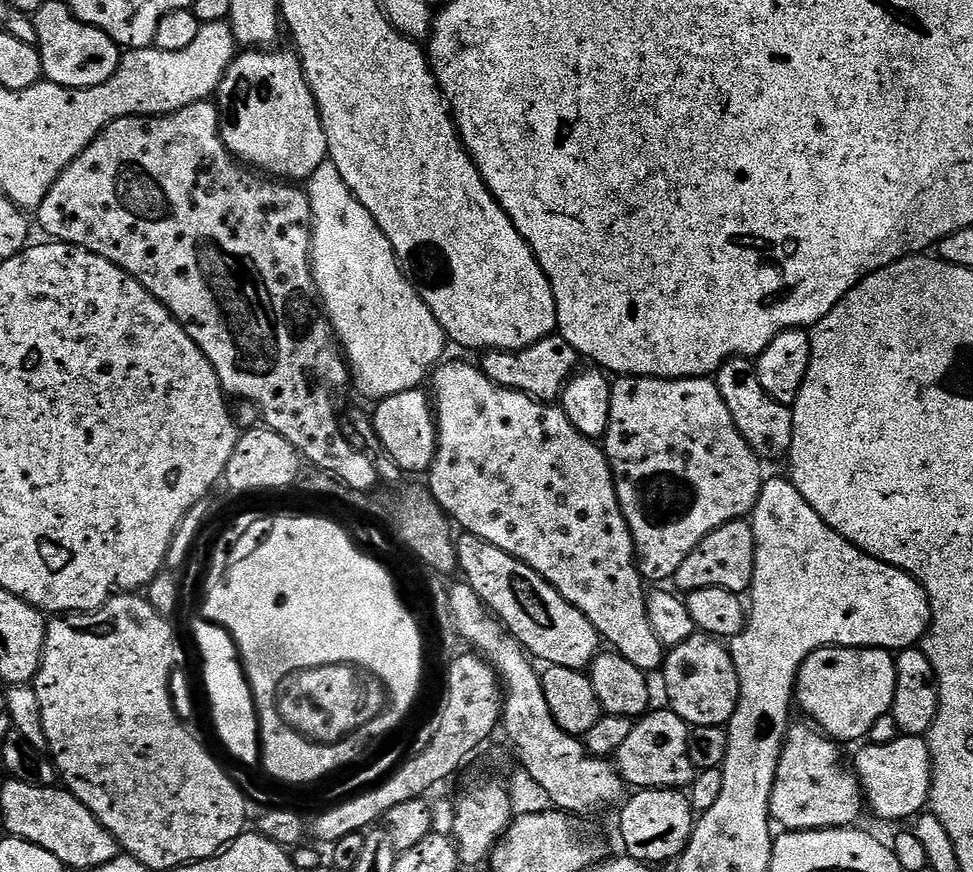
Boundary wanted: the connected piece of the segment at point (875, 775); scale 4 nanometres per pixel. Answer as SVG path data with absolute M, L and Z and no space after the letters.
M899 735L885 744L865 743L856 756L854 771L860 780L867 807L880 820L908 820L928 808L932 785L932 759L928 742L922 736Z

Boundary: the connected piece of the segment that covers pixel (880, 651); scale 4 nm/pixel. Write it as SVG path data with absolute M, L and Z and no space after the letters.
M819 648L802 662L794 700L807 719L829 740L863 741L878 718L889 715L894 702L896 662L886 648Z

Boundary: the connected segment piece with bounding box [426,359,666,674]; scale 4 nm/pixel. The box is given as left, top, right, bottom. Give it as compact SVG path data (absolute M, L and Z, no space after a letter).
M450 360L441 363L430 376L430 385L432 384L430 396L434 401L436 413L436 453L434 462L426 473L427 491L432 493L438 506L447 514L448 519L457 529L464 528L460 530L467 535L482 538L490 542L490 546L498 546L498 550L530 566L530 570L534 570L547 584L554 586L554 590L558 590L558 594L562 594L562 598L566 598L570 606L582 610L582 614L590 618L601 641L608 643L609 640L612 643L609 645L615 651L625 656L630 662L634 662L634 666L641 668L645 674L652 674L655 668L657 671L664 663L666 649L663 642L654 634L654 626L650 626L650 618L646 614L646 584L636 563L636 548L632 544L632 535L618 502L616 477L613 476L612 468L608 465L608 458L604 455L603 447L590 437L578 434L578 430L574 430L574 422L570 422L563 408L555 403L535 400L533 396L527 396L524 392L515 392L498 386L484 373L483 367L476 365L475 368L474 365L463 364L460 360Z

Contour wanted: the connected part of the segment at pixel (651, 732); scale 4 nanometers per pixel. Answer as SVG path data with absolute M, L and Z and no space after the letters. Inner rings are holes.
M671 710L656 711L649 711L647 716L641 716L633 723L630 738L622 742L622 746L615 754L615 766L622 774L625 785L632 787L633 784L633 789L636 790L687 789L698 771L690 762L690 753L686 750L690 726Z

